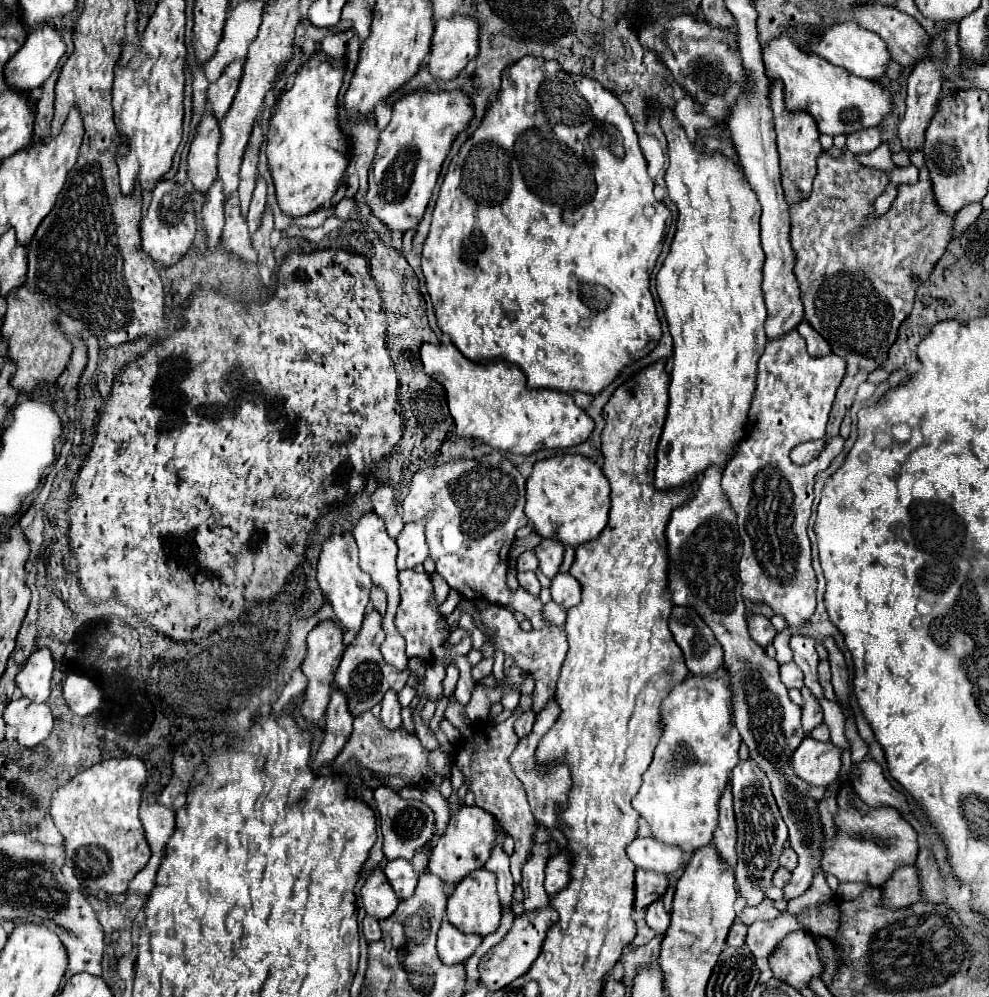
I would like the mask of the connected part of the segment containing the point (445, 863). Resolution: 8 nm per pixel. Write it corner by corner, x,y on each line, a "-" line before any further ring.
473,805
473,807
461,807
451,815
451,821
447,825
445,835
439,839
439,843
431,851
431,863
427,865
427,871
437,875
447,887
459,883
469,871
475,867
483,867
491,855
491,847
495,847
495,835
497,821
491,813
485,809

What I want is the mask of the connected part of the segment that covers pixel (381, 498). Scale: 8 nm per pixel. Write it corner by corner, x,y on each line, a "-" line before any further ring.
379,485
375,489
375,493
371,495
371,503
377,515
381,515
385,519
385,527
387,533
395,539
399,535
399,531
403,529
403,521
399,515
399,507
395,501
395,491
389,485

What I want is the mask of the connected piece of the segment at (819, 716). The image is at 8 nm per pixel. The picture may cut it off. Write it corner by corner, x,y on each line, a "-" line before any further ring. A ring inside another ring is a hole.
803,687
801,689
801,693
803,693
803,715
801,715
801,727
803,727
803,731
809,735
817,725
821,725
823,723
823,711
821,711
821,707
819,707
819,703
817,703
817,699
811,695
811,691
807,689
807,687

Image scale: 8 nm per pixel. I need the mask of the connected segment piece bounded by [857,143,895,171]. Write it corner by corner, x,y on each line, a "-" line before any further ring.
881,143
881,145
879,145
875,151
871,151
871,153
857,155
857,159
861,161
861,165
875,167
875,169
881,169
881,171
889,171
891,167
895,167
895,163
891,161
891,151
889,151
887,143

